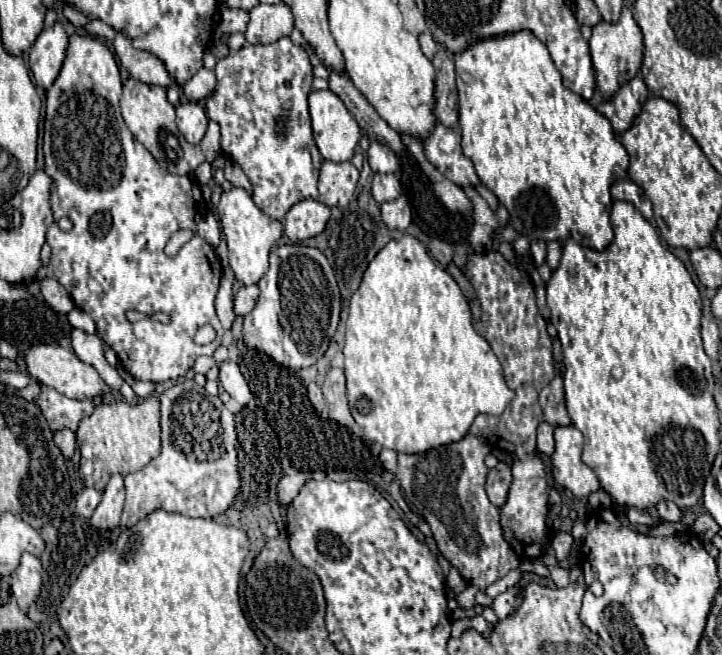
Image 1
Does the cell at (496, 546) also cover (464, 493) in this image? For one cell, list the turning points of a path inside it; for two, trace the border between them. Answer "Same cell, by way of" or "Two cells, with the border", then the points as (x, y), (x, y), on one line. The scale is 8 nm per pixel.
Same cell, by way of (494, 545), (477, 507)

